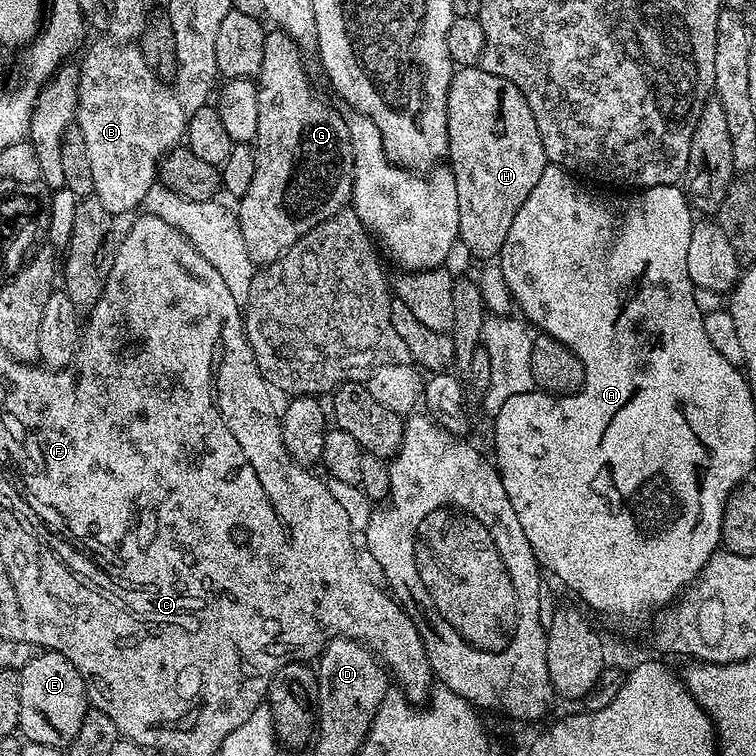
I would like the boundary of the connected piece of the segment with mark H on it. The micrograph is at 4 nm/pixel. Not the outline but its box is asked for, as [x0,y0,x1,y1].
[446,66,548,257]

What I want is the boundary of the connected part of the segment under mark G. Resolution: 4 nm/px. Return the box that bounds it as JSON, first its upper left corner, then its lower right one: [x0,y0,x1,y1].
[238,30,352,265]

